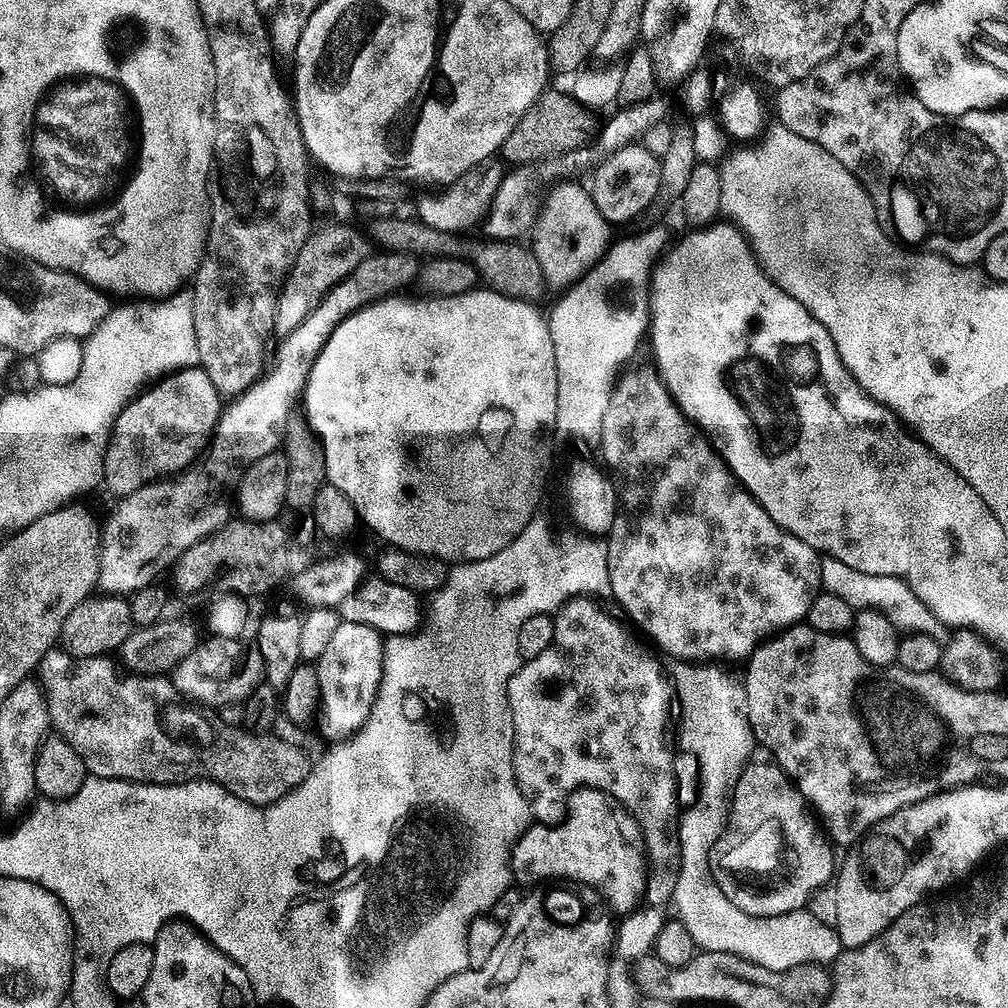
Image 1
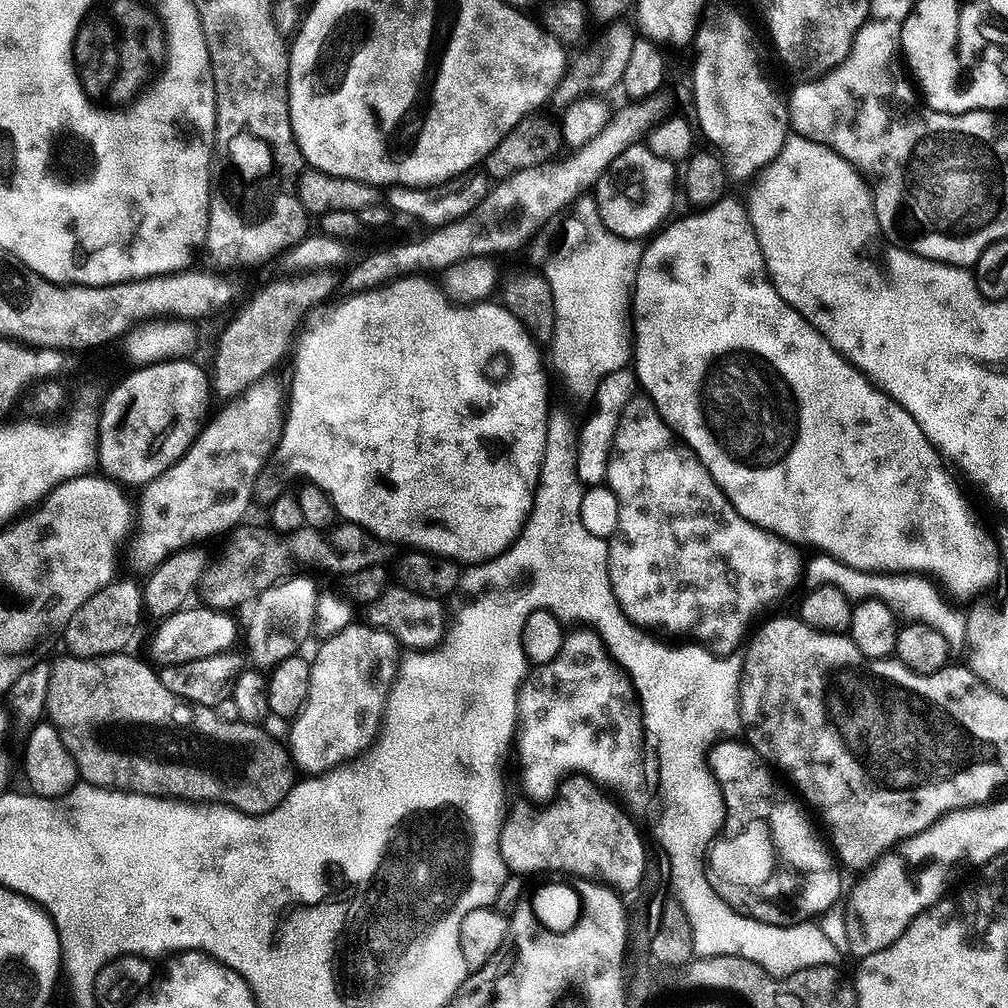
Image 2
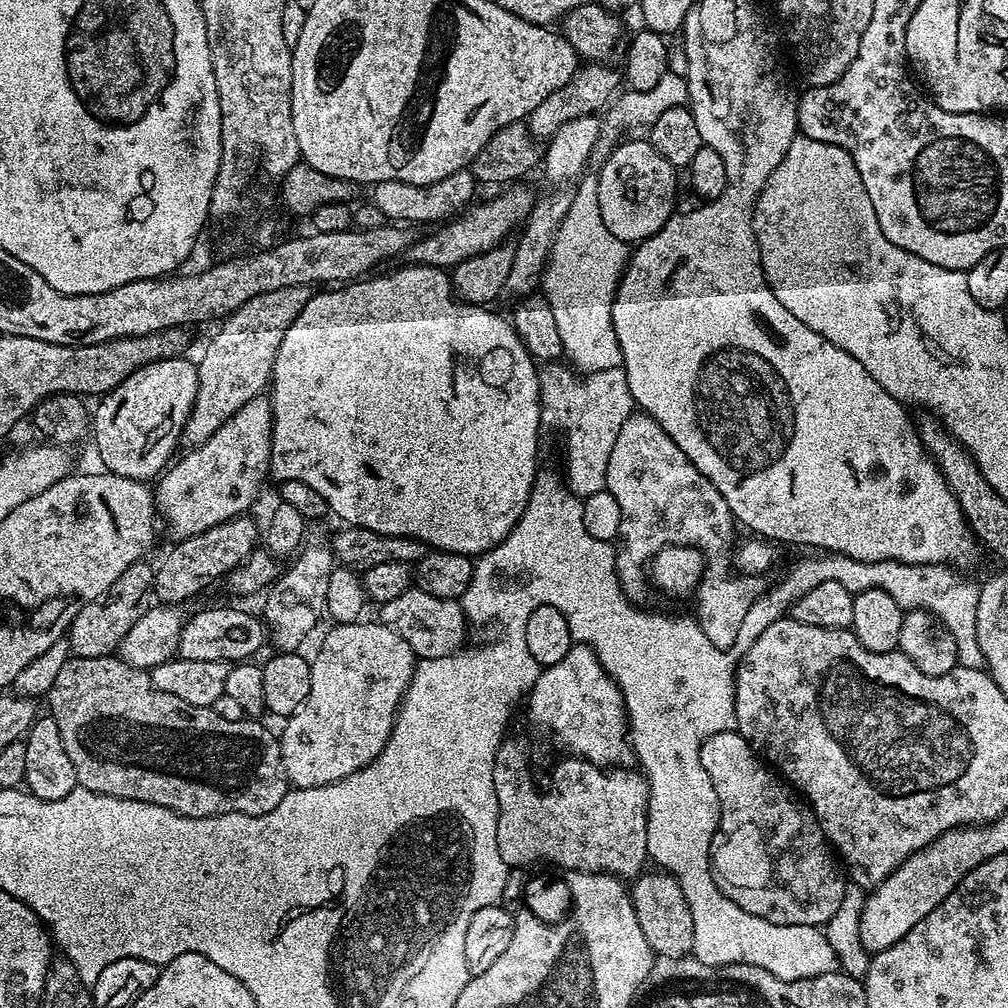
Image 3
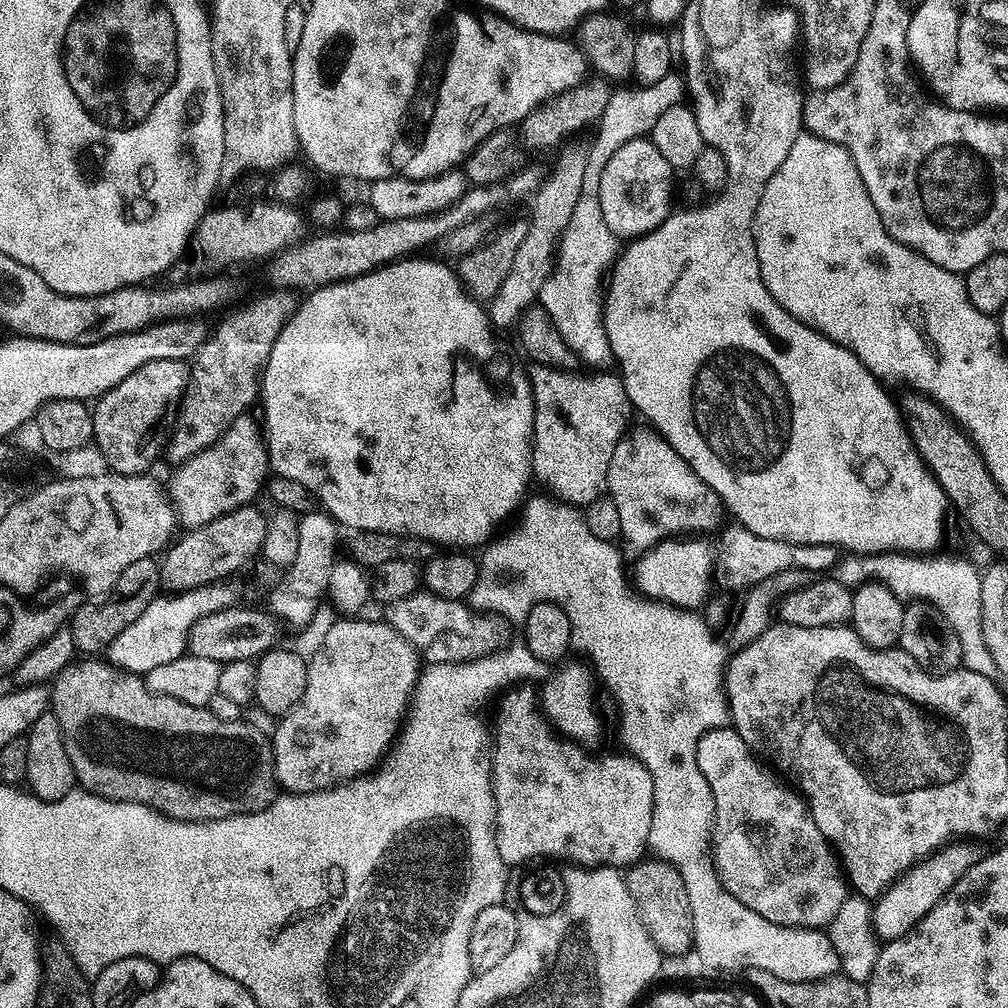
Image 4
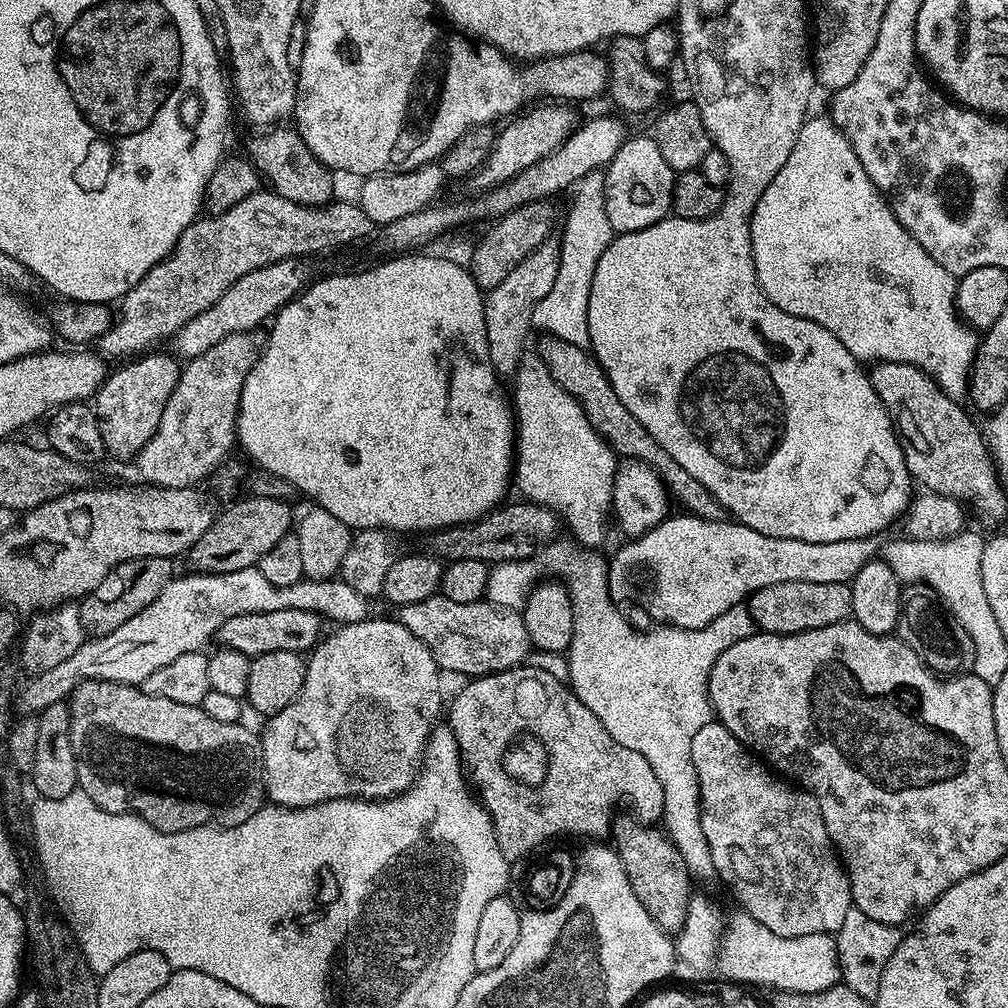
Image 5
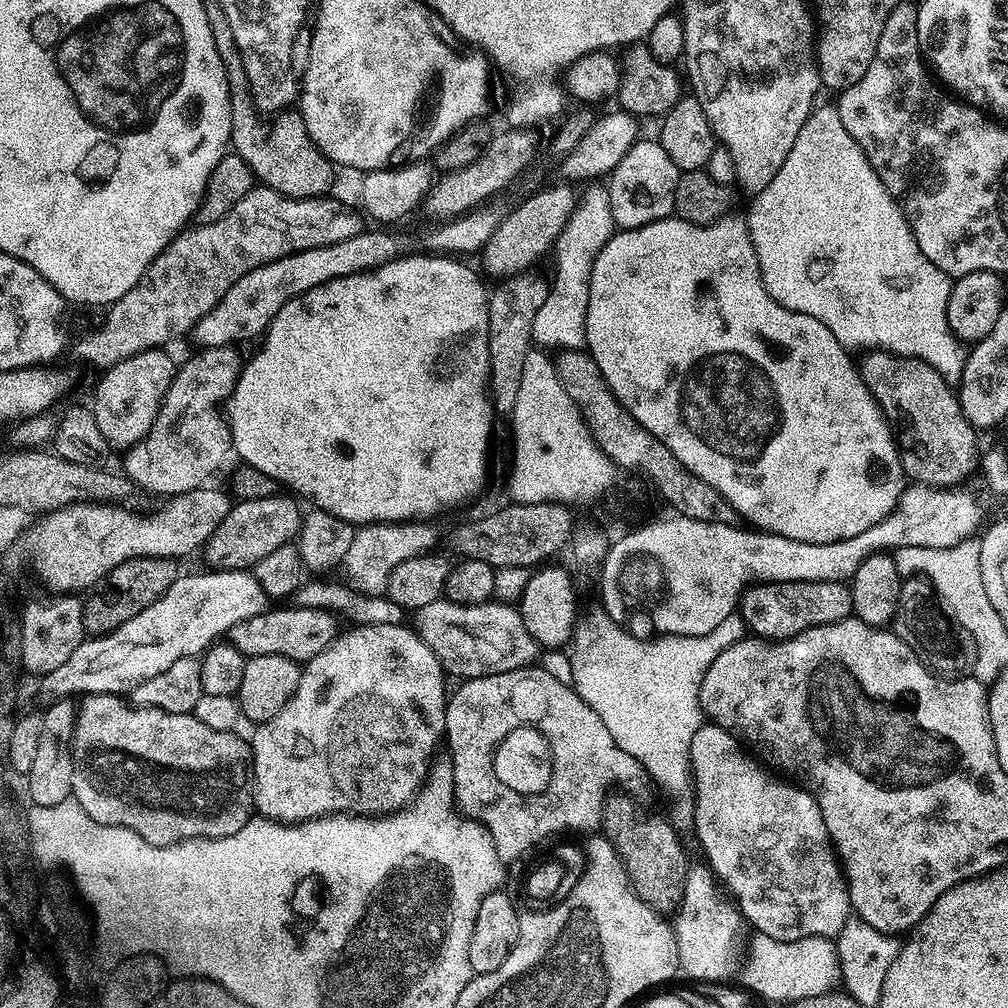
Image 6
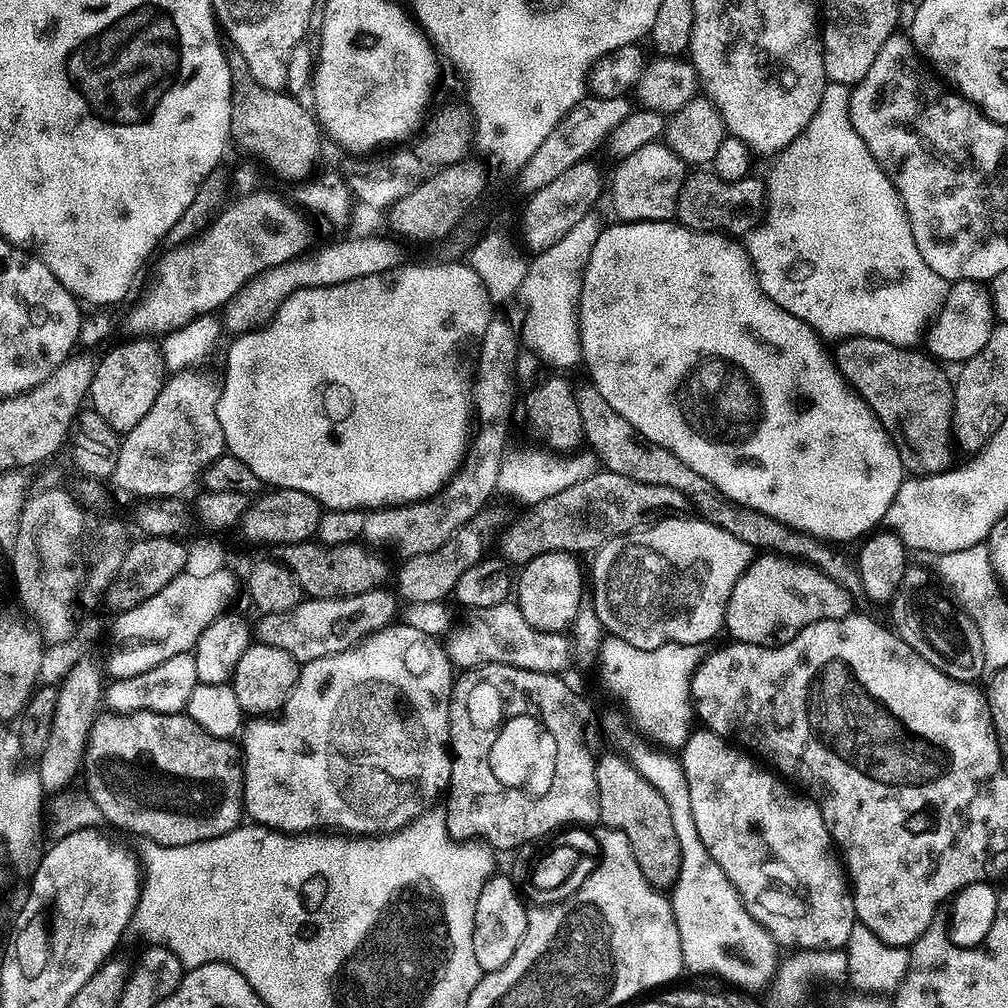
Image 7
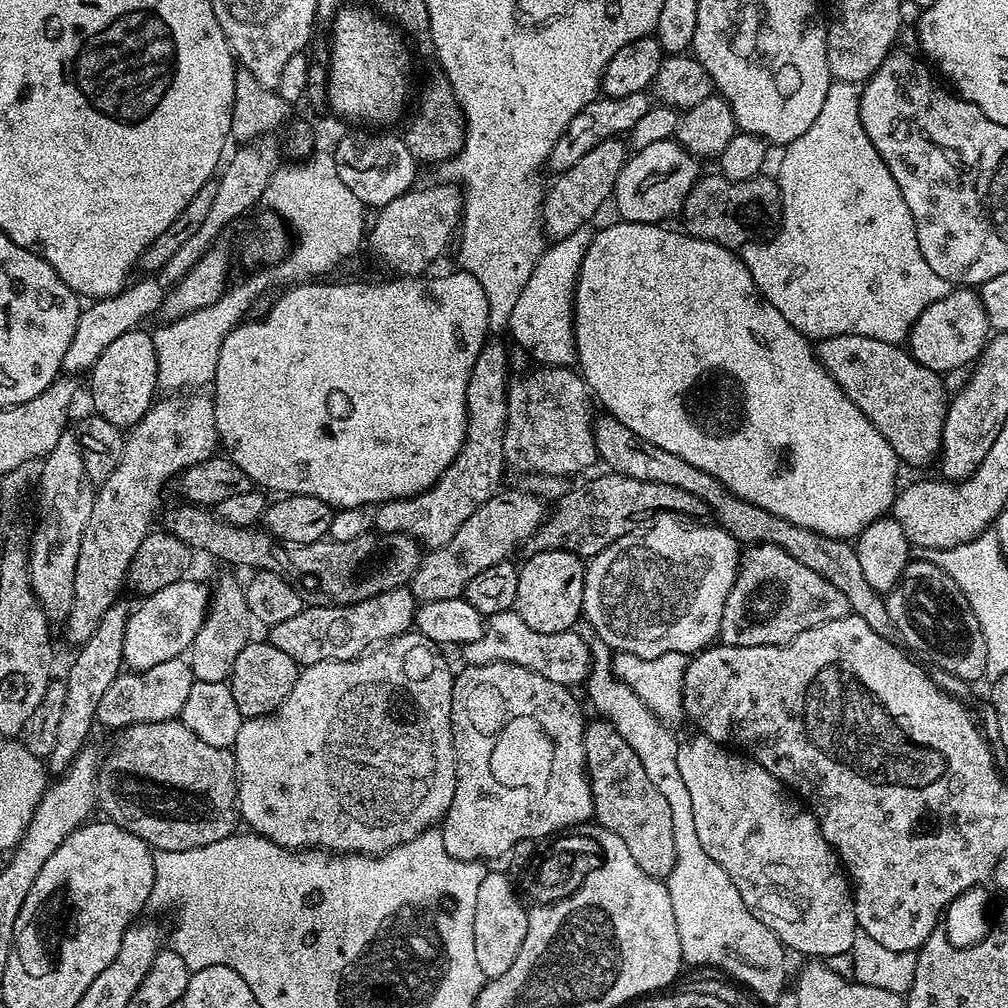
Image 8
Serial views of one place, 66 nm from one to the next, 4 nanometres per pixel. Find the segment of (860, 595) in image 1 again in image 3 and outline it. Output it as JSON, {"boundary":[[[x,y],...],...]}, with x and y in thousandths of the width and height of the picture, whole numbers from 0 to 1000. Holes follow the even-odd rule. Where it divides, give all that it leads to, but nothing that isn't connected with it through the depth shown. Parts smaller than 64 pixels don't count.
{"boundary":[[[815,550],[812,556],[794,556],[790,562],[781,566],[786,579],[782,583],[774,583],[783,597],[796,593],[808,581],[815,577],[832,577],[845,588],[857,585],[879,585],[887,597],[898,605],[916,605],[930,611],[946,631],[949,648],[954,652],[957,663],[976,663],[974,641],[970,641],[970,625],[968,624],[968,606],[972,596],[971,582],[966,578],[955,579],[943,563],[936,560],[892,560],[890,556],[875,558],[855,558],[842,552],[832,550]]]}

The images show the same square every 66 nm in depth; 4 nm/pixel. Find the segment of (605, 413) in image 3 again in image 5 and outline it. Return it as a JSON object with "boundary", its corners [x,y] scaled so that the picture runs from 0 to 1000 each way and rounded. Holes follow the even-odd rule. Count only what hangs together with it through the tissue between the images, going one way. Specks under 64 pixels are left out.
{"boundary":[[[522,349],[519,352],[508,380],[508,403],[513,426],[511,481],[514,480],[523,497],[547,504],[558,512],[560,510],[564,524],[569,528],[568,535],[576,543],[594,545],[601,534],[601,516],[598,509],[602,509],[607,499],[608,474],[613,459],[610,448],[589,427],[576,401],[550,379],[535,350]]]}

